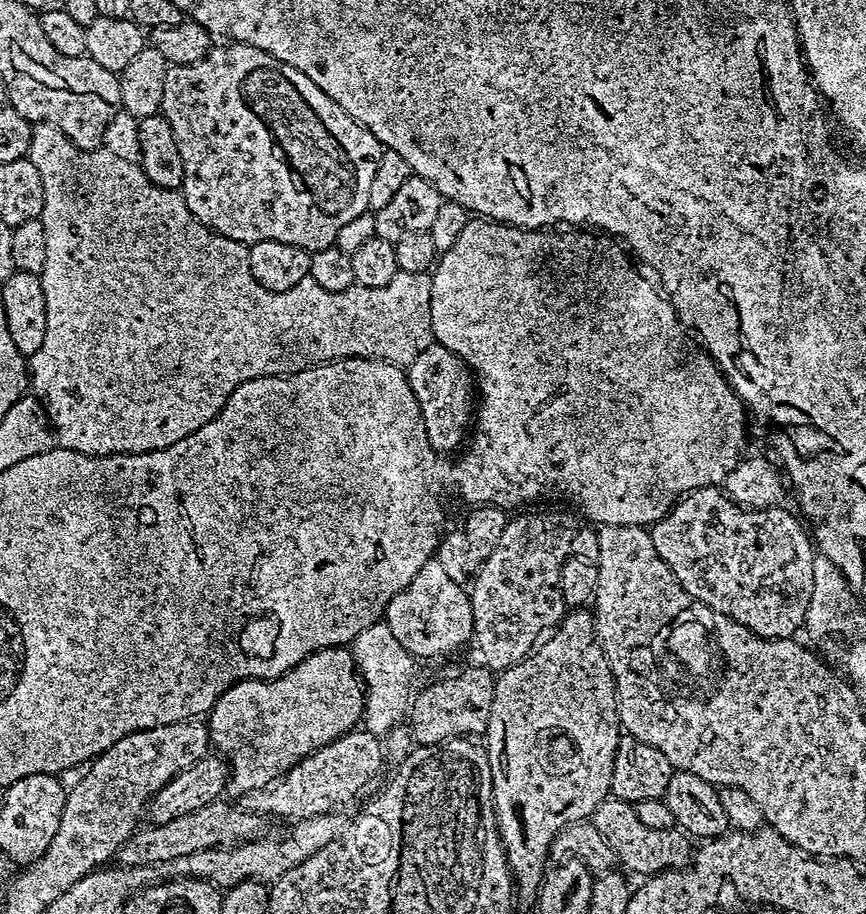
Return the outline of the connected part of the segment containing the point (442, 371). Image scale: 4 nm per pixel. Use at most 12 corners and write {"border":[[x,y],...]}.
{"border":[[433,342],[407,365],[432,447],[459,449],[474,373]]}

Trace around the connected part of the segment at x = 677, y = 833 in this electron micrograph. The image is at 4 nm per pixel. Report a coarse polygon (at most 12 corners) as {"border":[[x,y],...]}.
{"border":[[609,798],[590,822],[617,861],[641,877],[687,869],[683,828],[638,822],[627,800]]}

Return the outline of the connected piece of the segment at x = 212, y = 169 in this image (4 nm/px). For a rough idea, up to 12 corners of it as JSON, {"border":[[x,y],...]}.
{"border":[[220,42],[165,74],[190,214],[314,253],[382,145],[302,70]]}

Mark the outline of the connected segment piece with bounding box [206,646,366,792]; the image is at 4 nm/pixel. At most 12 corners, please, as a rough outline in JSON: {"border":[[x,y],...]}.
{"border":[[347,647],[240,680],[207,713],[241,791],[349,731],[366,688]]}

